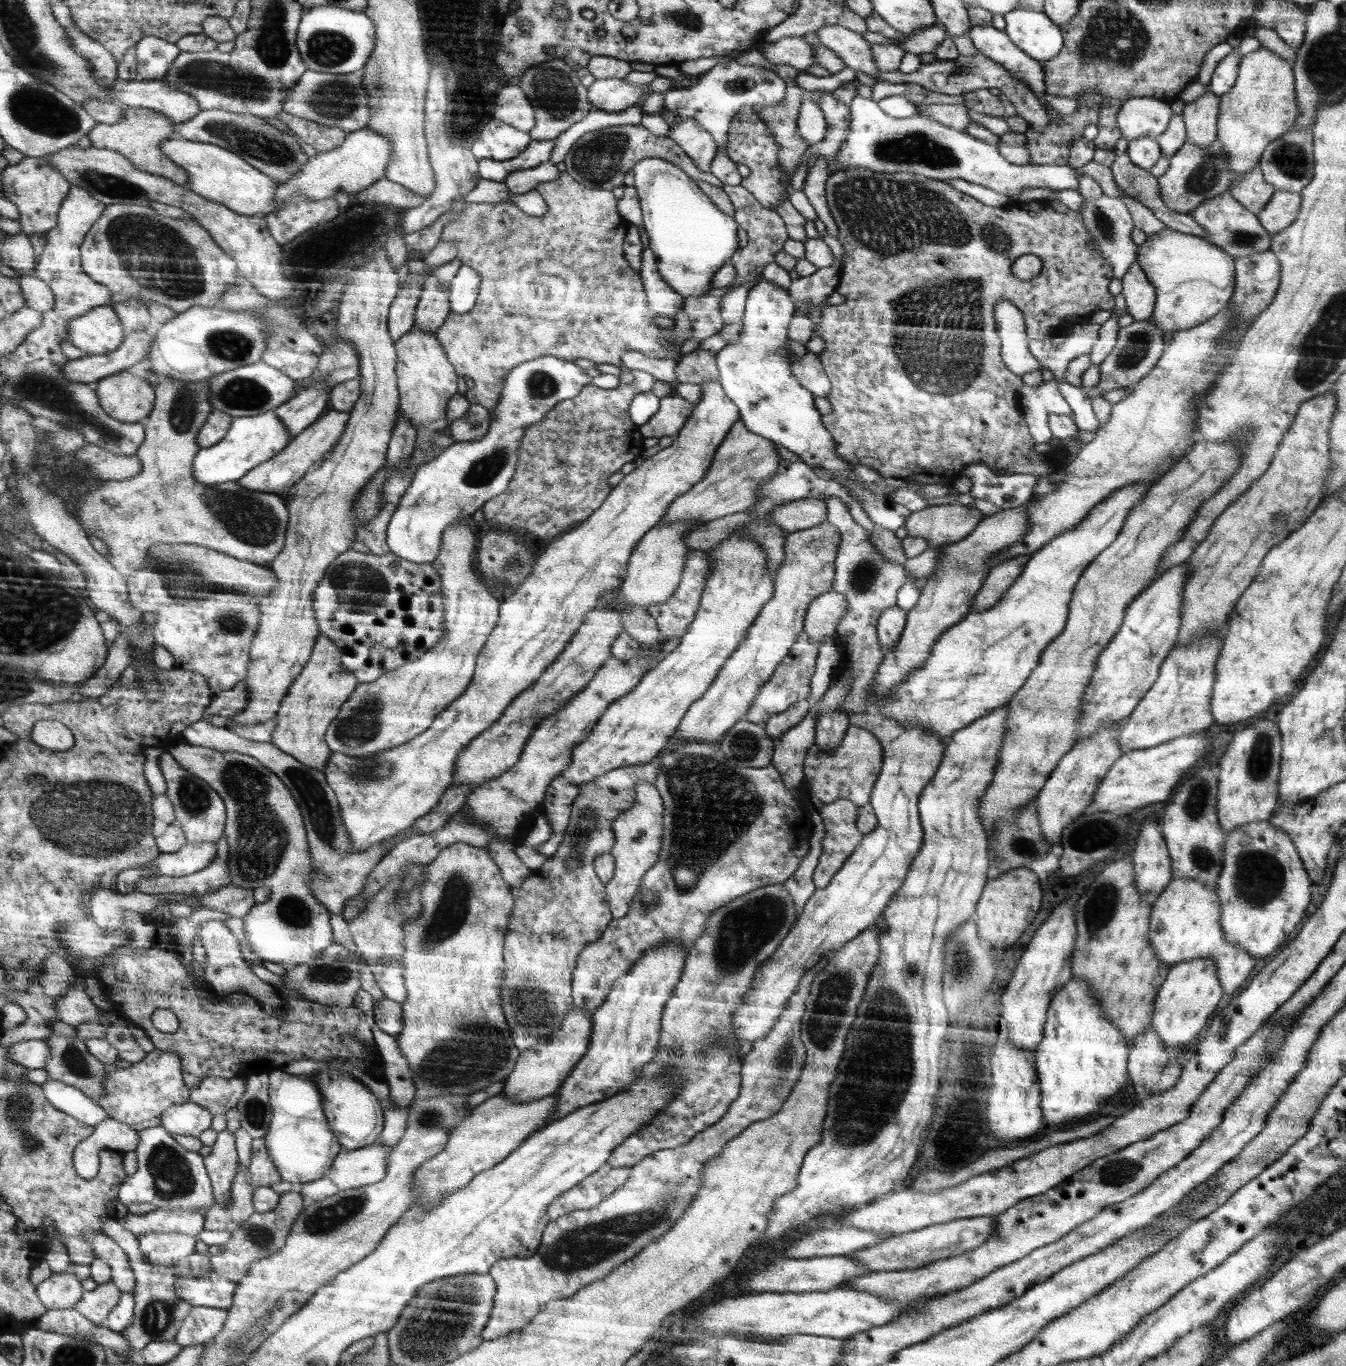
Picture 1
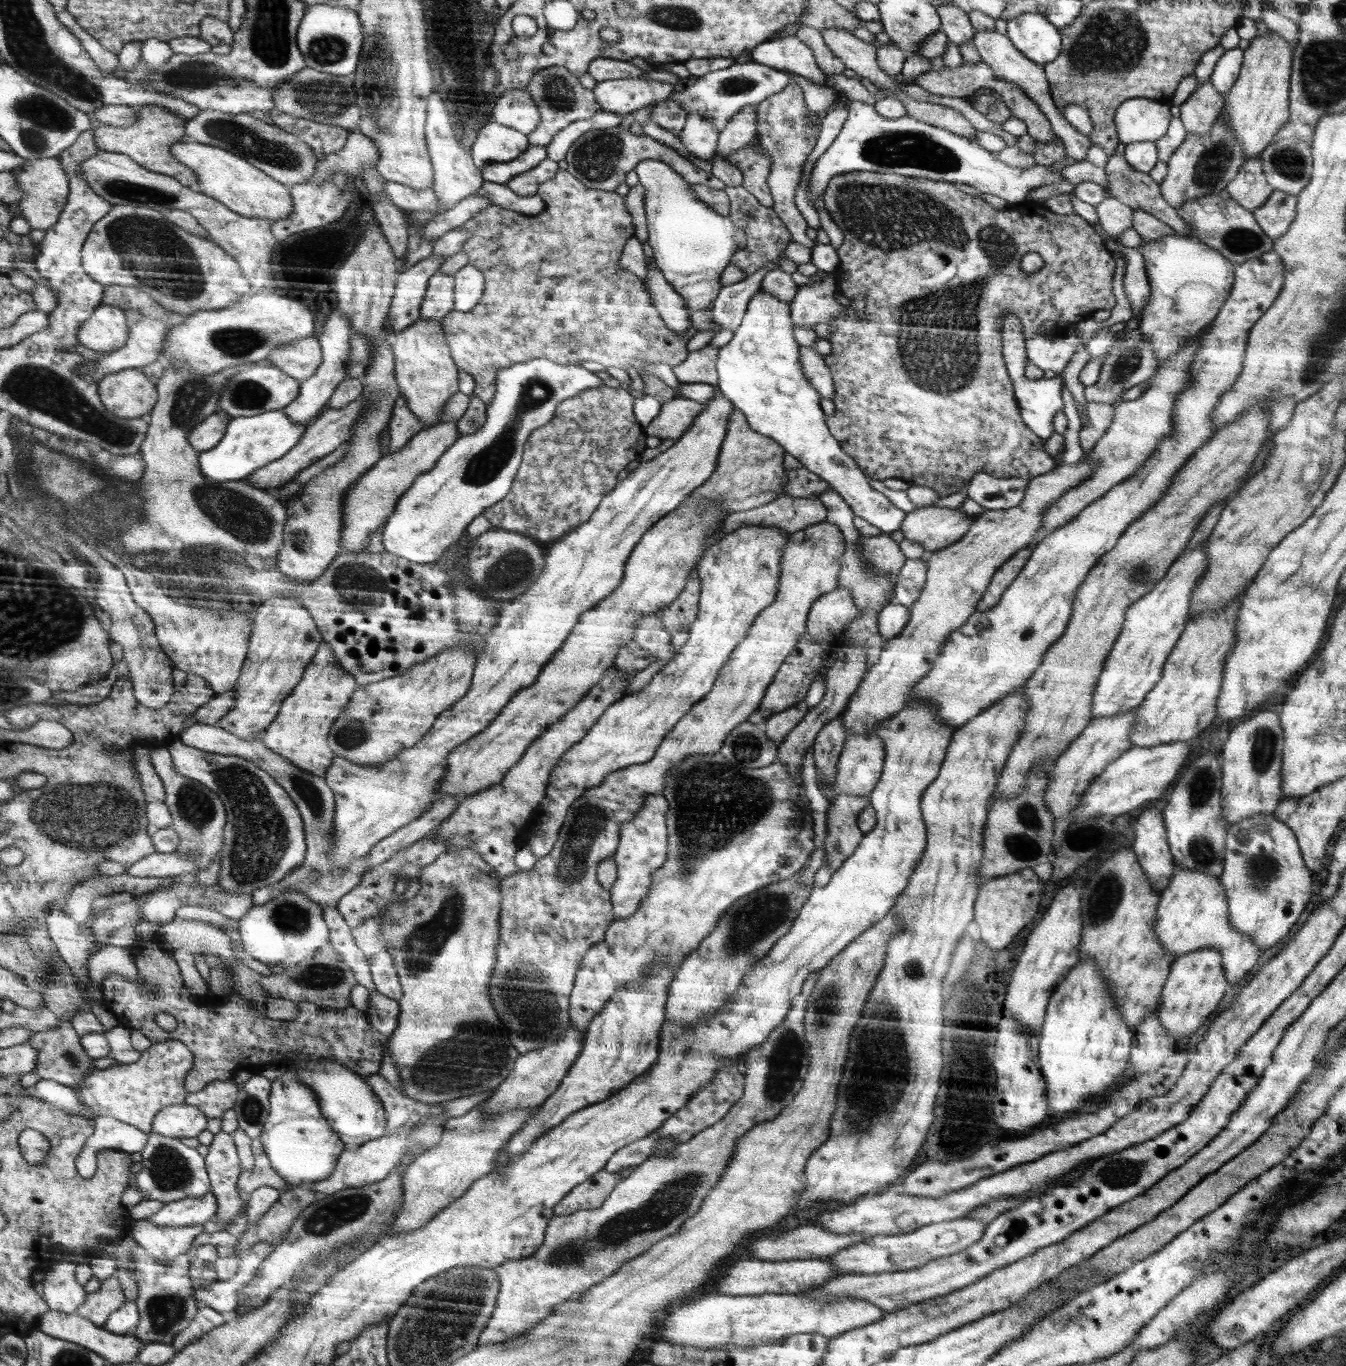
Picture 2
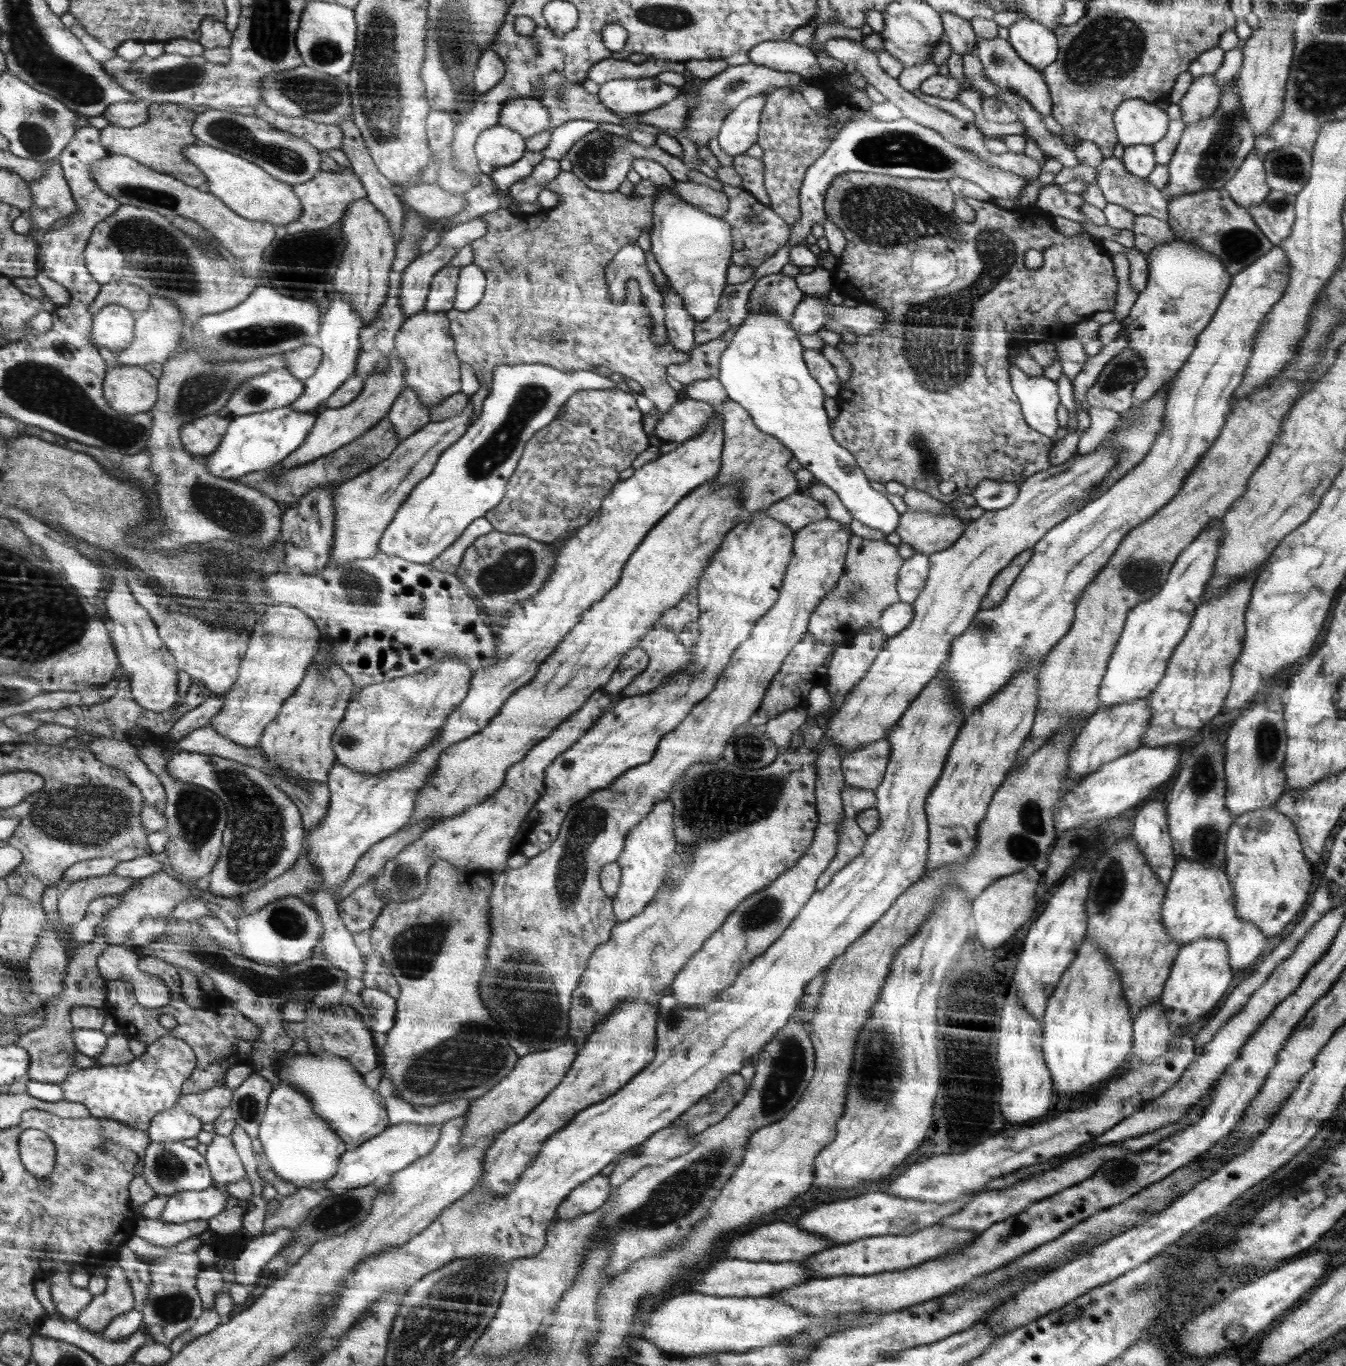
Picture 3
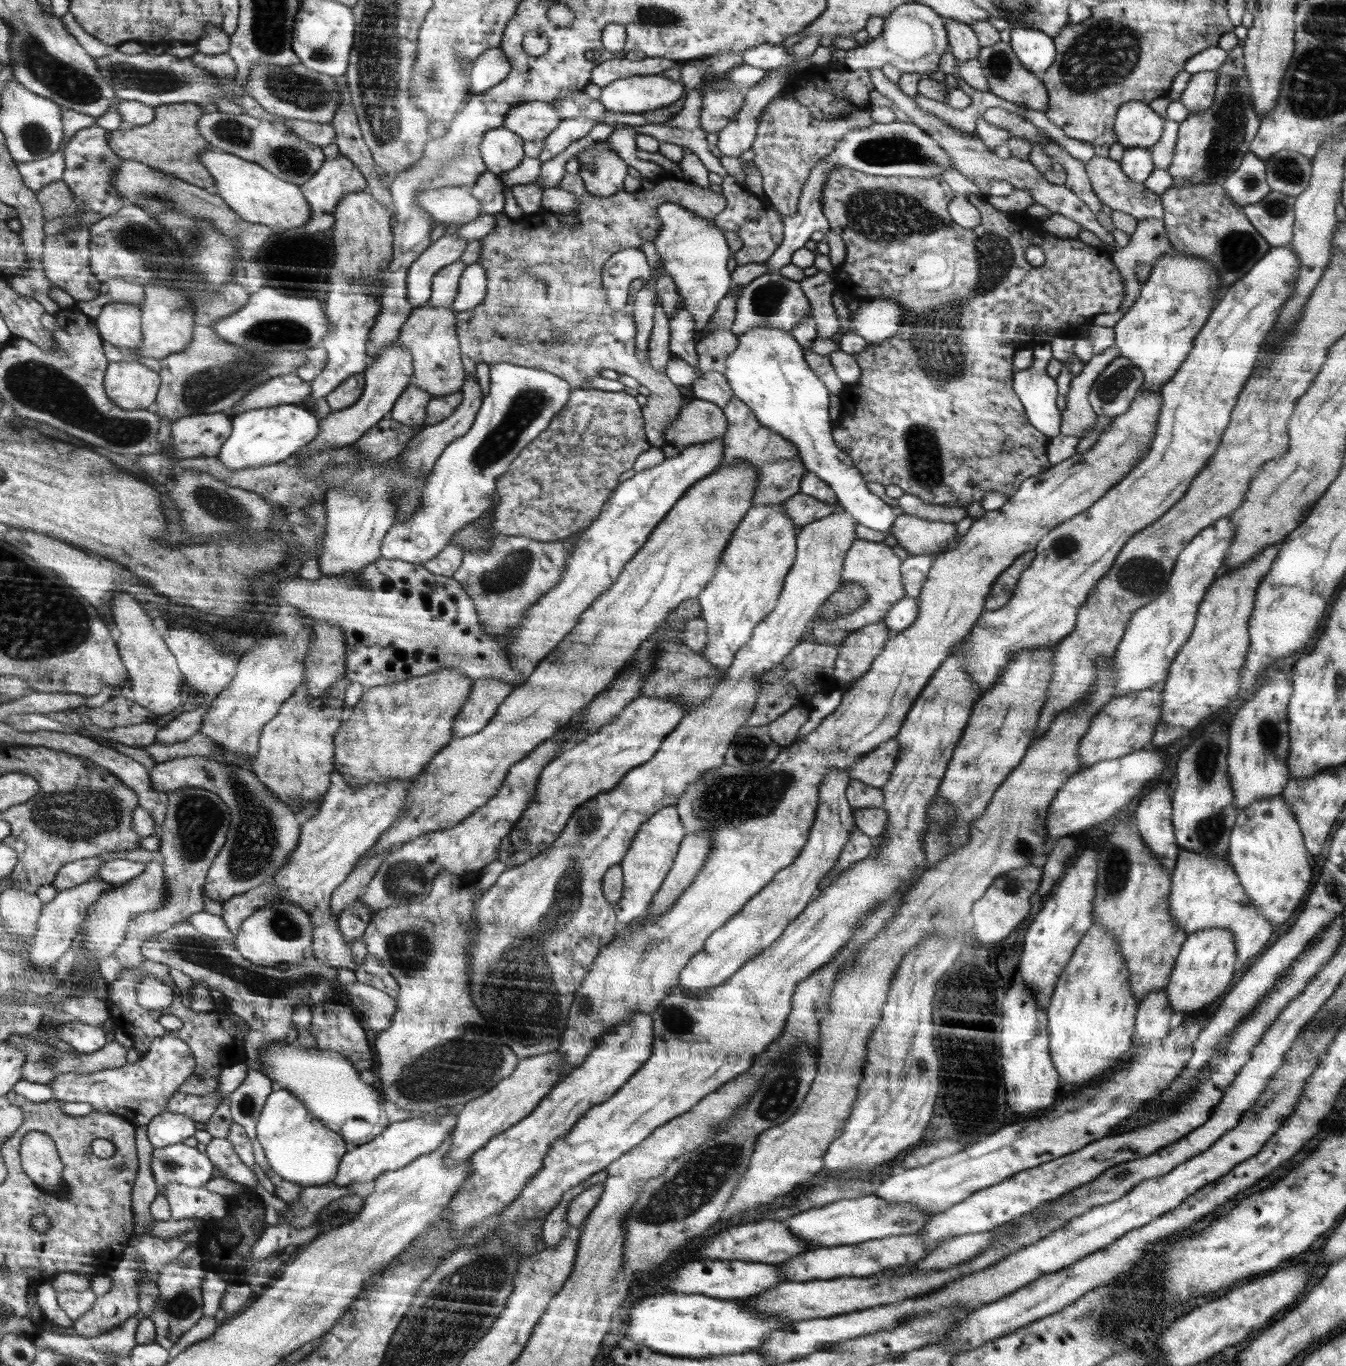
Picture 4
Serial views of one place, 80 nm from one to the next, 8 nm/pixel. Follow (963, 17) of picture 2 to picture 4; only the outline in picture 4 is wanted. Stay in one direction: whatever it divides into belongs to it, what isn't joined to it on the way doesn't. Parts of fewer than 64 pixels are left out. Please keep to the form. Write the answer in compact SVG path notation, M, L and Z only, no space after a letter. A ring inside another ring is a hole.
M946 18L945 29L951 53L959 63L977 58L981 46L969 24Z

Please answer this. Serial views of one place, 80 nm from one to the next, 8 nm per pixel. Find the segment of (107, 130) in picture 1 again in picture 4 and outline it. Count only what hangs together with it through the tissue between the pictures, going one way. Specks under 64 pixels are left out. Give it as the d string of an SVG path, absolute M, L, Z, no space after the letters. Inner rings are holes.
M174 103L156 106L152 122L131 128L110 130L109 144L113 151L125 160L136 160L166 175L173 175L199 186L208 188L217 184L208 168L200 160L199 154L207 150L209 142L199 131L199 120L204 115L201 105L196 103Z

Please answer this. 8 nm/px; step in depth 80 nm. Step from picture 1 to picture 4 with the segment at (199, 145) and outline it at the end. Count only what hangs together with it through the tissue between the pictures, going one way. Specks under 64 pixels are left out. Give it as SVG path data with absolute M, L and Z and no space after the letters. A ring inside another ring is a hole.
M211 145L207 150L203 150L199 156L217 182L217 194L244 220L267 224L275 231L298 228L309 222L312 208L309 207L299 185L277 177L265 169L263 165L244 160L243 157L229 152L220 151Z

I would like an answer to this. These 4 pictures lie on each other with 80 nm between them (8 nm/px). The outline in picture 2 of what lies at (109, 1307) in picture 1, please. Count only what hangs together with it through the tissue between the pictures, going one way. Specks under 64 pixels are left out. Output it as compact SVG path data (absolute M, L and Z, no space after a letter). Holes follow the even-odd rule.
M110 1276L101 1281L98 1292L86 1295L84 1304L80 1304L76 1313L92 1324L103 1327L109 1317L127 1302L124 1289L118 1276Z

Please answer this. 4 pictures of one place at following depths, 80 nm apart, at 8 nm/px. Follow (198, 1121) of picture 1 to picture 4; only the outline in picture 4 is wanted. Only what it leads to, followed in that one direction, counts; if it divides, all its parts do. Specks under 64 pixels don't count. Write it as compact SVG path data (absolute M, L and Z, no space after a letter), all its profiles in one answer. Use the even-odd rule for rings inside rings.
M164 1111L158 1113L147 1124L147 1136L155 1148L182 1143L185 1138L194 1136L195 1121L182 1114Z

